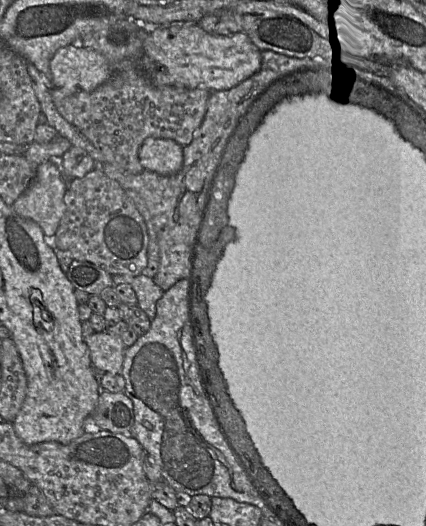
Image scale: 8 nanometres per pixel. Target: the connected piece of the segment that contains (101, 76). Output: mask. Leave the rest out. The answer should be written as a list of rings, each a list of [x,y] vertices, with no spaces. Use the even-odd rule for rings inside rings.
[[[69,44],[56,51],[50,72],[53,88],[91,92],[108,80],[111,65],[100,52]]]

